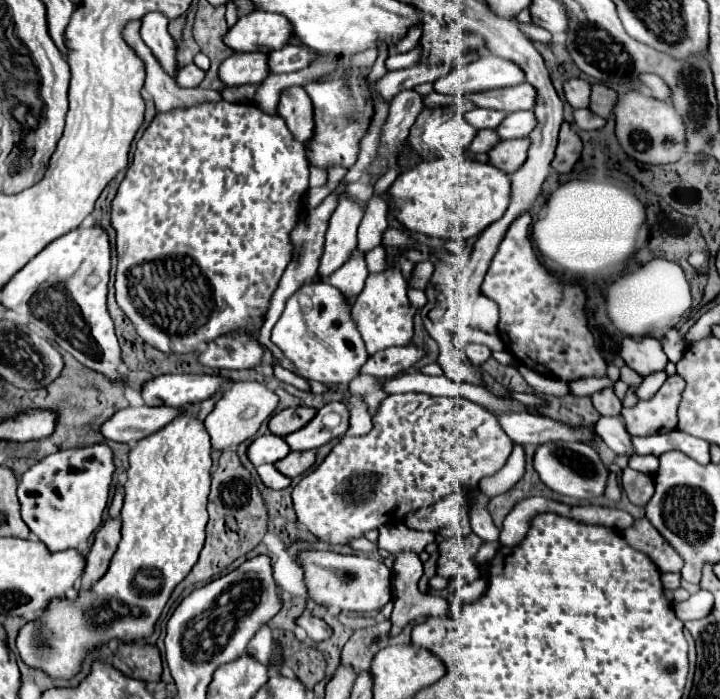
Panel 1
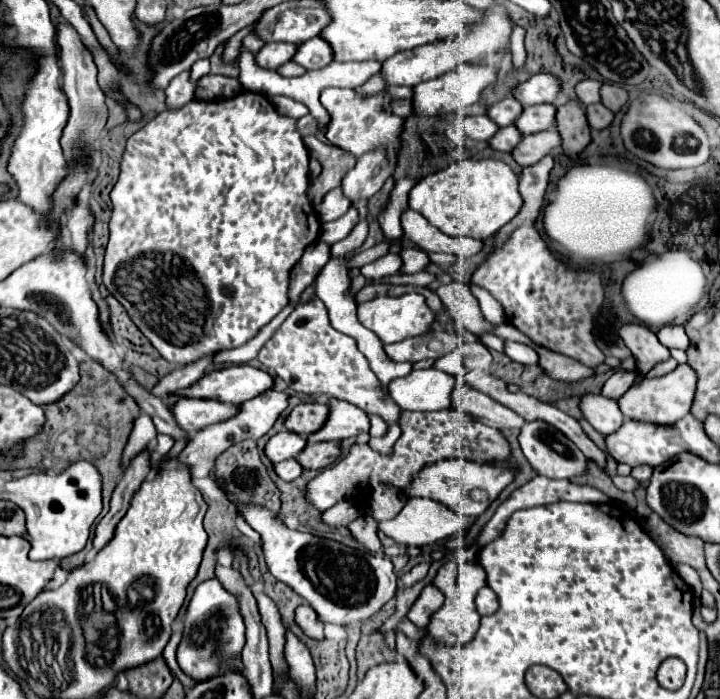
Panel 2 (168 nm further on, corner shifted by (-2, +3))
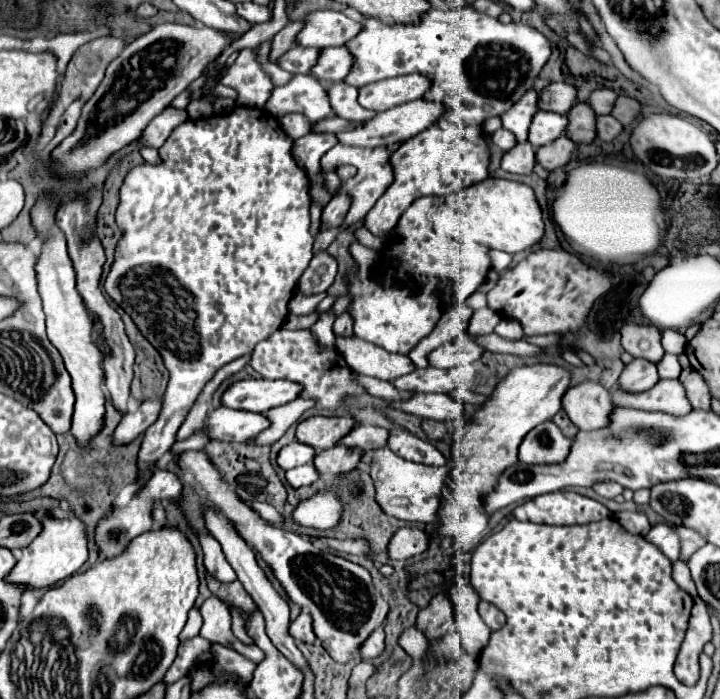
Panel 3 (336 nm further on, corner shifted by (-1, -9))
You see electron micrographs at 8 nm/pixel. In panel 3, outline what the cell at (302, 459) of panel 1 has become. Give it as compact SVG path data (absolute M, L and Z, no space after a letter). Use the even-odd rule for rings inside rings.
M334 446L330 450L322 450L314 456L314 468L322 476L338 476L356 468L362 450L352 450L346 446Z

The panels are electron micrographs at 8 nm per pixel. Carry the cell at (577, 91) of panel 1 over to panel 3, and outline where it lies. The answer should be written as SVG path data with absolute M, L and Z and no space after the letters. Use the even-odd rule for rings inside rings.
M604 88L604 90L594 90L588 98L588 104L594 108L596 114L610 114L614 100L616 100L616 92Z

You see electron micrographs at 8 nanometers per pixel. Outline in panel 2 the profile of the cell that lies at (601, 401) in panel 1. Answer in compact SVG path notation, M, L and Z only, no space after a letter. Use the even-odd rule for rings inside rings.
M615 370L615 374L605 382L603 394L605 394L607 398L617 400L619 396L623 396L623 392L627 392L627 390L633 386L633 382L635 382L639 376L641 376L641 374L639 374L637 370L633 370L633 372Z

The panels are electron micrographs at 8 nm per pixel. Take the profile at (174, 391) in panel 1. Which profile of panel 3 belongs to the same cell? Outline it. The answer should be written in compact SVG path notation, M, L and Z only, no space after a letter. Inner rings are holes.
M240 380L240 382L234 382L224 394L222 394L222 406L226 408L234 408L234 410L246 410L246 412L268 412L270 408L274 406L282 406L294 398L298 398L300 394L300 384L296 382L290 382L290 380Z

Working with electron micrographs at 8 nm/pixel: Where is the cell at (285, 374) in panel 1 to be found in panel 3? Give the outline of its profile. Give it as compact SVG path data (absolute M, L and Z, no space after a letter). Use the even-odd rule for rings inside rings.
M356 424L338 444L346 448L360 448L364 452L372 452L374 448L386 446L388 432L378 426L366 426L366 424Z

